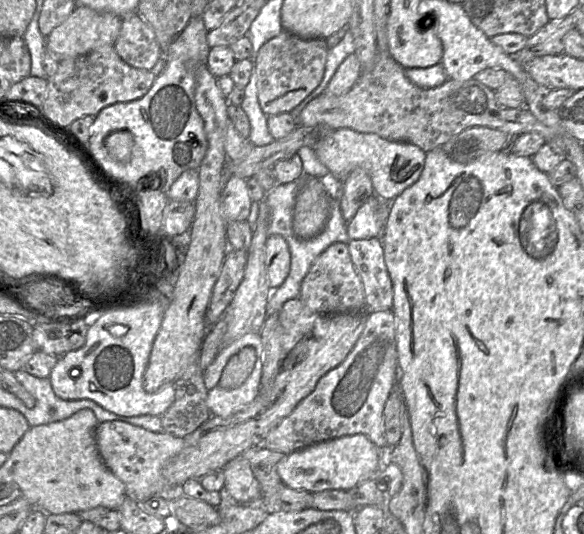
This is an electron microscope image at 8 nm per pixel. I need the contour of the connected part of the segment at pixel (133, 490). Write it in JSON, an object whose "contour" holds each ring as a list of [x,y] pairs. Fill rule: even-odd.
{"contour":[[[121,421],[101,422],[95,429],[95,441],[98,453],[104,465],[125,485],[126,497],[141,503],[153,496],[168,496],[181,494],[180,487],[170,487],[162,476],[166,463],[178,454],[185,445],[184,438],[175,437],[165,432],[152,432],[141,427]]]}

